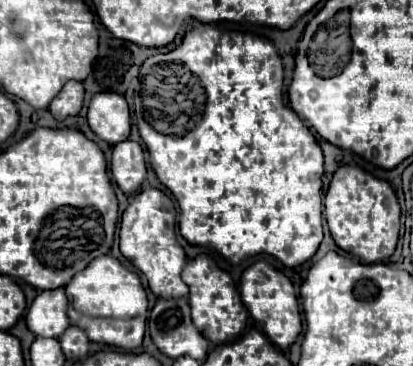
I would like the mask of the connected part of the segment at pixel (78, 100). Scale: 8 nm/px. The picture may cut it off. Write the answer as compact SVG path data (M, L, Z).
M70 80L64 84L60 94L52 100L48 110L56 120L64 120L68 116L76 116L82 110L82 104L84 104L84 86L82 82Z

